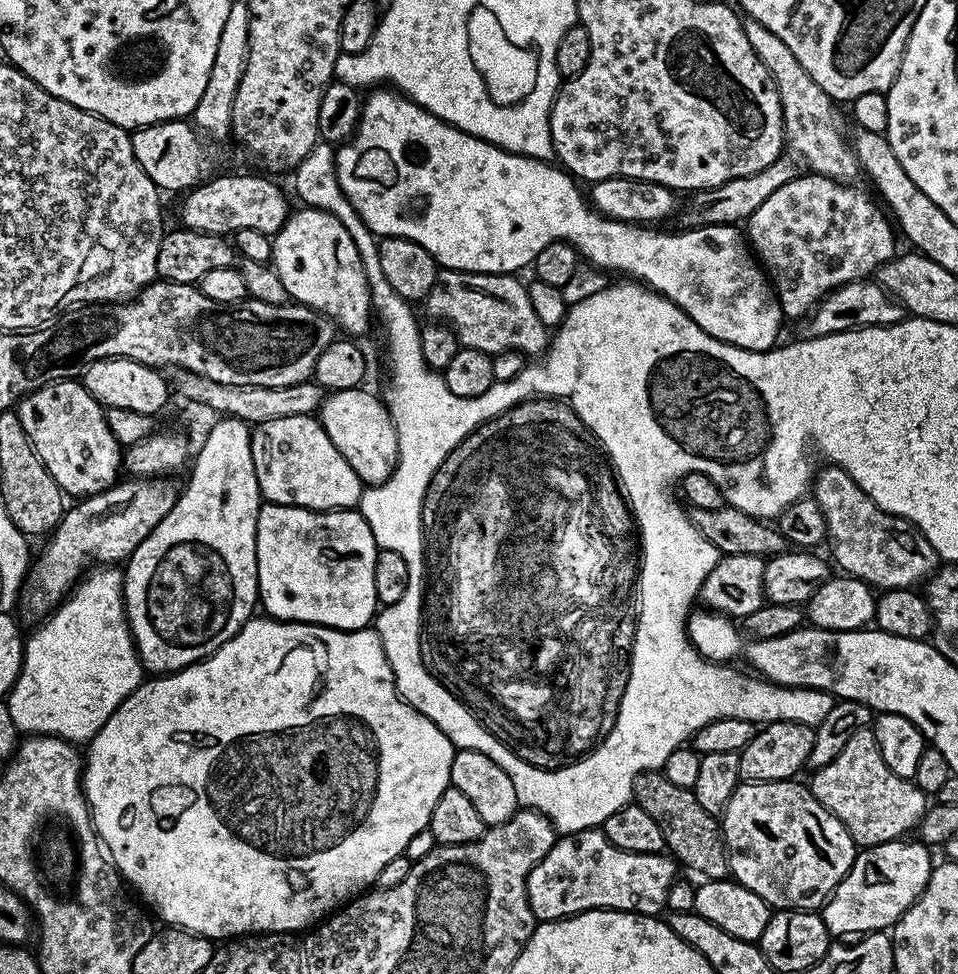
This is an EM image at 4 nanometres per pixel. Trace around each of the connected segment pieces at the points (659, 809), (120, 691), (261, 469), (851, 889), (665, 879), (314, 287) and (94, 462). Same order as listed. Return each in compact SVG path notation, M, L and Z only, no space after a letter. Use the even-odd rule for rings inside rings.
M663 771L642 772L632 787L632 800L642 806L642 810L654 818L654 822L658 822L665 849L683 867L685 864L690 871L697 872L700 878L710 880L722 880L729 875L728 852L724 848L721 829L717 821L716 824L712 821L715 820L713 813L702 810L693 789L674 786L674 782L670 782Z
M96 566L91 569L72 589L70 595L43 621L44 624L32 637L27 637L24 645L24 661L20 663L20 675L12 684L12 690L6 697L10 710L10 718L14 718L17 733L28 736L57 736L60 740L69 741L77 746L91 742L102 730L102 726L118 710L118 706L145 679L146 672L140 663L140 656L136 653L136 643L132 640L132 631L128 625L128 615L124 612L124 574L116 566Z
M315 415L274 418L270 422L255 425L251 429L251 434L254 474L258 474L260 495L267 503L309 508L315 512L352 510L359 505L360 496L366 485L358 478L350 462L342 458L338 446L330 442L330 434L326 434L326 430Z
M901 838L882 842L873 848L865 848L857 851L856 860L850 866L850 870L842 878L832 895L822 905L824 925L832 938L852 938L857 934L869 932L882 932L891 929L897 918L908 909L913 902L922 894L926 882L930 878L934 867L934 859L930 853L929 845L923 842L911 844L911 839Z
M595 828L564 834L542 862L530 870L530 910L540 922L562 920L565 916L589 912L591 908L659 917L667 909L670 886L678 879L676 868L677 861L668 854L634 854L630 850L618 850L618 846L604 837L603 831Z
M301 207L301 212L293 211L289 215L288 220L282 226L282 230L277 232L272 243L272 257L270 259L271 267L275 269L277 275L280 276L282 280L282 285L285 286L285 290L288 292L289 297L297 304L304 304L308 308L314 308L318 312L323 312L333 324L339 326L341 329L344 328L349 337L360 338L360 335L367 330L371 324L374 324L374 309L371 298L371 290L368 288L366 274L363 272L362 258L359 257L358 247L355 246L354 240L350 238L350 234L347 233L347 230L342 226L342 222L338 218L331 215L329 212L324 212L320 208L313 207Z
M79 379L58 380L34 390L20 401L18 411L22 418L22 430L26 430L38 458L46 466L46 470L50 470L54 482L58 482L58 486L69 497L93 496L117 483L121 475L119 472L122 472L122 445L110 430L105 405L95 400Z

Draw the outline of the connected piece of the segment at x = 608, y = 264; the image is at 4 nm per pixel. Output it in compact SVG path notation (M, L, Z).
M372 90L367 93L368 98L363 101L360 110L360 120L357 122L355 135L345 143L341 143L335 149L337 178L340 188L345 197L353 204L354 210L361 216L362 222L377 237L401 236L407 240L418 242L436 259L441 269L453 268L459 272L490 272L493 274L516 274L519 268L524 268L535 261L538 250L546 250L559 240L576 247L577 252L585 261L588 260L596 268L605 268L608 272L625 272L625 277L636 282L643 282L653 292L660 293L670 302L674 302L682 311L689 316L706 334L718 338L727 344L733 344L739 348L745 348L751 352L767 352L769 348L777 347L780 336L780 323L786 320L784 311L772 290L772 285L764 271L760 267L743 231L731 224L705 224L703 226L692 226L689 232L655 232L657 229L652 226L641 226L638 224L627 224L621 220L610 220L602 213L597 212L587 199L580 197L577 181L563 167L555 166L543 160L531 160L529 156L520 156L516 152L508 152L505 148L499 148L497 144L488 144L472 136L469 132L463 132L461 128L455 128L444 120L439 120L433 112L426 111L421 104L415 104L407 96L396 90Z

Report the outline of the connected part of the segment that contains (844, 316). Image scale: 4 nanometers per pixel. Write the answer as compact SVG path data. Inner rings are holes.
M865 278L843 284L824 295L820 303L797 323L800 325L797 326L795 335L802 340L813 340L835 332L849 332L855 328L894 326L899 320L905 319L905 316L904 307L897 300L893 300L875 279Z

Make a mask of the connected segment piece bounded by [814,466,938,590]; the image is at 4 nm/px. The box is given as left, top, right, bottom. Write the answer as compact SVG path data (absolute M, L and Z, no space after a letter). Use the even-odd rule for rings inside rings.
M824 466L814 480L814 498L826 518L827 539L833 540L831 559L841 573L865 580L876 590L920 586L938 567L934 546L906 518L884 512L846 474L844 468Z

